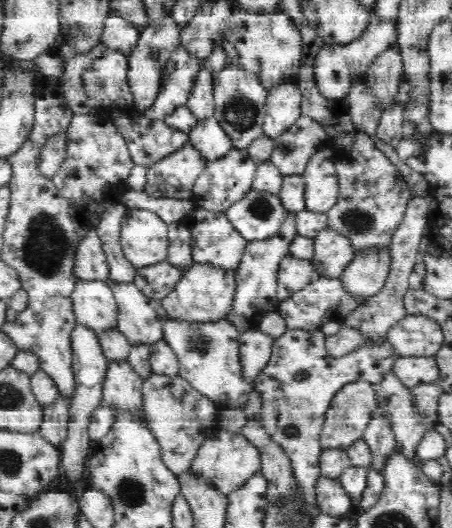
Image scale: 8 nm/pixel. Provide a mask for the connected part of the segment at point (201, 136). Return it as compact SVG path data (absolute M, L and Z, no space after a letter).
M214 115L198 121L190 131L190 144L209 162L222 158L234 148L232 139Z

